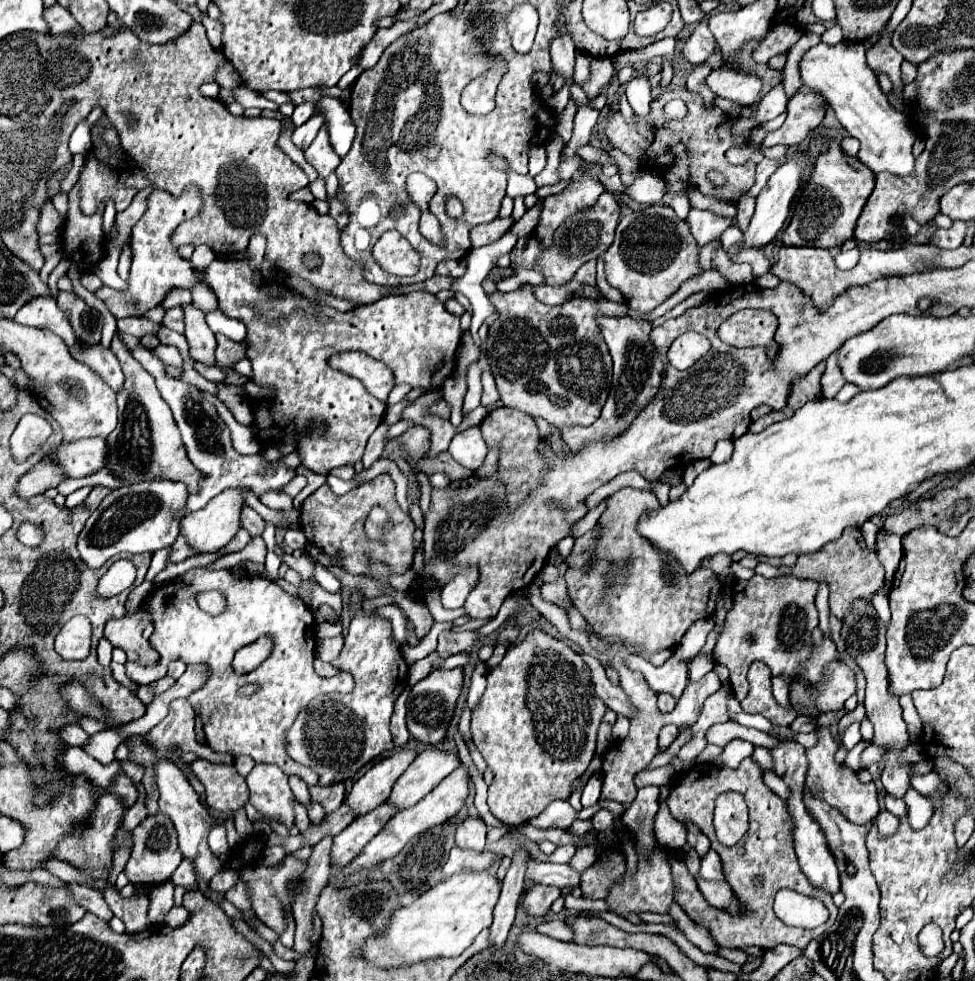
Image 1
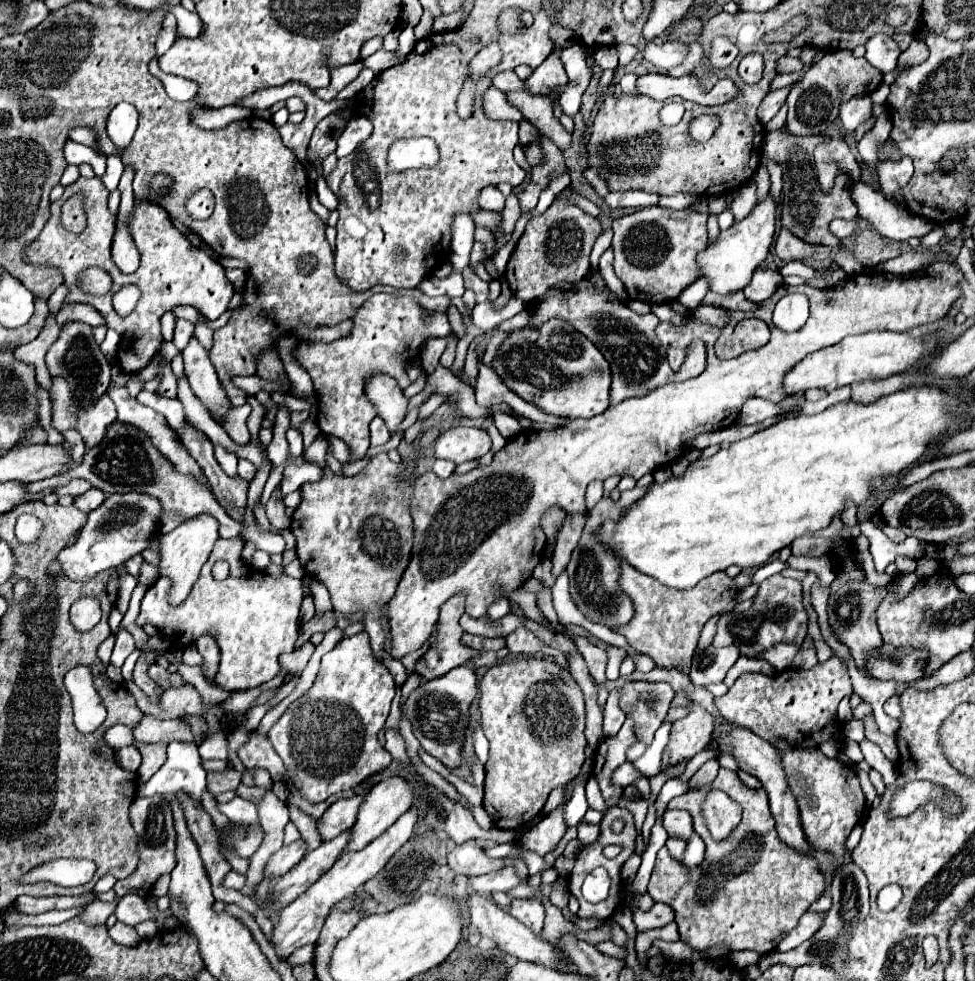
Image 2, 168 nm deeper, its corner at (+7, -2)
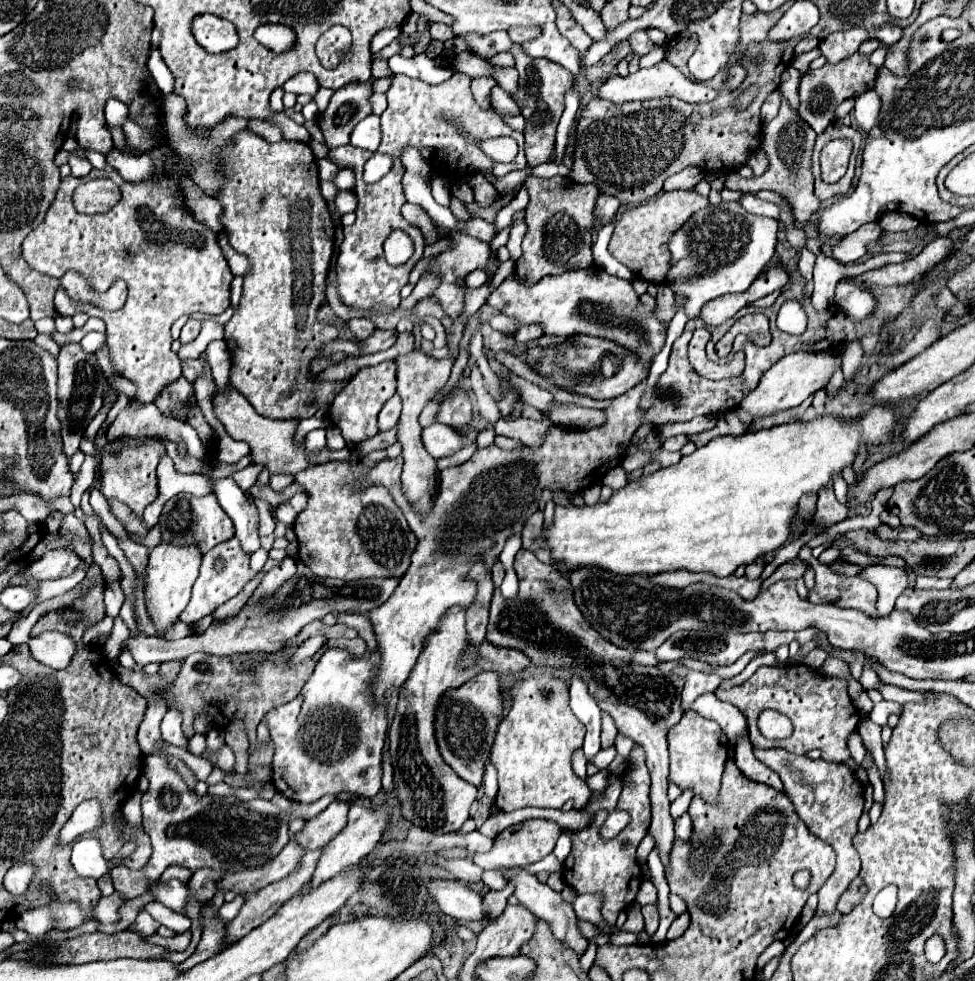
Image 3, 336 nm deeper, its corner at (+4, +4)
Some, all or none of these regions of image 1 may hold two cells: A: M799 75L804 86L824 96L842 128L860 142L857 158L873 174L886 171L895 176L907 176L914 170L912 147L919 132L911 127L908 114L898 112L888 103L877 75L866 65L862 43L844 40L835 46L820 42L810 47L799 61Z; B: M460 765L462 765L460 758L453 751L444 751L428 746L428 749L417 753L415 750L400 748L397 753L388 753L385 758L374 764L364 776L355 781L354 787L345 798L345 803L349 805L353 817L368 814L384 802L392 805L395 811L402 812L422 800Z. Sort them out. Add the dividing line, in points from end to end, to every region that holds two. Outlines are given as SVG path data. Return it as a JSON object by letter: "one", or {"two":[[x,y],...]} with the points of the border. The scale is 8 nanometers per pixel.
{"A":"one","B":{"two":[[417,753],[393,783],[391,791],[387,796],[387,801]]}}

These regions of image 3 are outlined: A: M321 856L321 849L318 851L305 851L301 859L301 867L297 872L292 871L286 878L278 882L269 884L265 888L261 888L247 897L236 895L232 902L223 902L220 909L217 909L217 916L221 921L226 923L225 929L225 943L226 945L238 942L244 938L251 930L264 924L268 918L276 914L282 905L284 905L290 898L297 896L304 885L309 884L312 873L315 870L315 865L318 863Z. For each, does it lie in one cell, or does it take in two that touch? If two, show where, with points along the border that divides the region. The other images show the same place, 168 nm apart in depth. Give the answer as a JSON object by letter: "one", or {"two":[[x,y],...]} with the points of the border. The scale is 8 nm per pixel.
{"A":{"two":[[246,897],[237,913],[226,923]]}}

